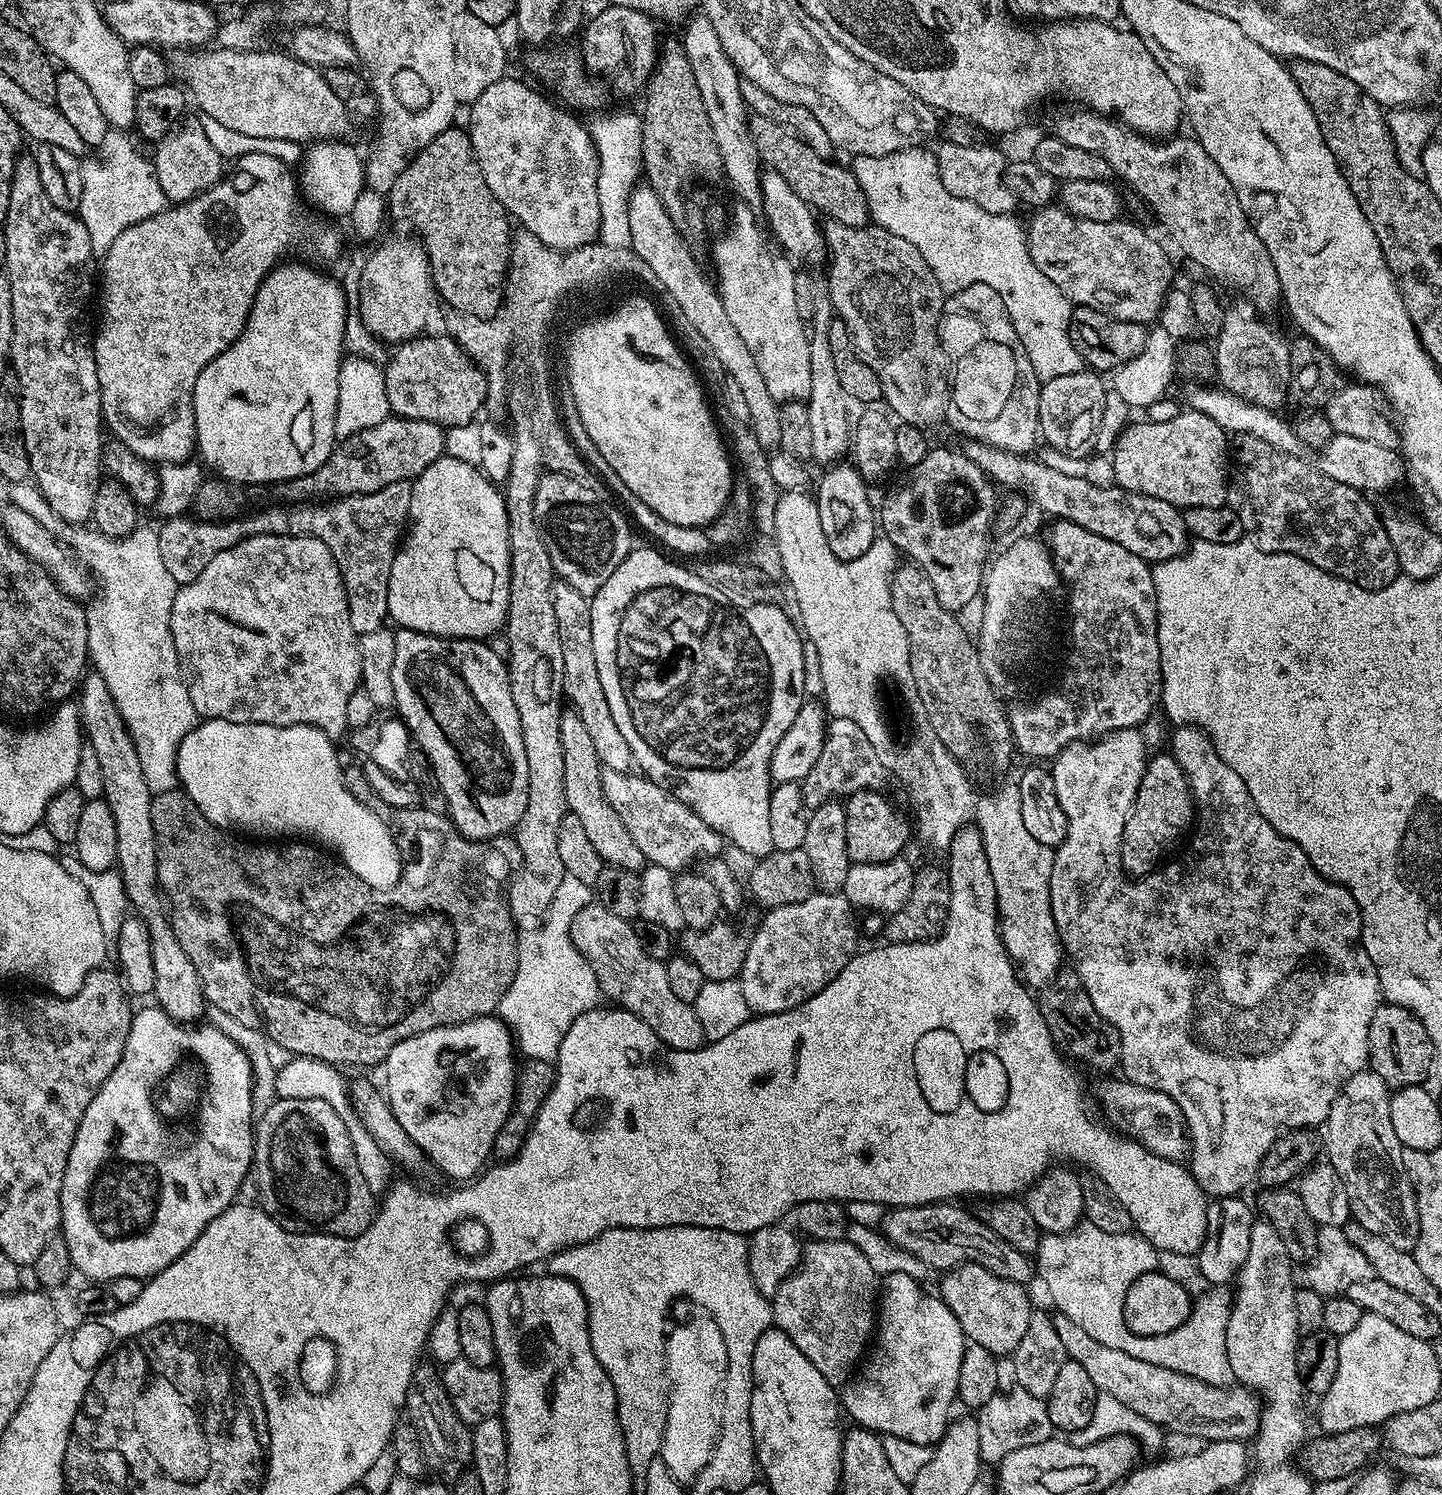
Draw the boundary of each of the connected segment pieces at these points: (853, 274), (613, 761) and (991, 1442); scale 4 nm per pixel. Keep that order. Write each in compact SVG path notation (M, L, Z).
M828 220L822 231L828 259L826 295L832 300L835 315L852 335L856 357L874 370L883 403L900 404L899 419L915 428L931 430L935 424L943 425L948 414L948 402L952 399L952 382L948 353L940 340L940 315L946 293L938 278L934 278L934 270L930 270L926 258L922 258L906 238L898 238L898 234L890 234L884 228L855 228Z
M563 582L553 583L552 597L554 598L554 614L558 618L558 638L562 638L562 670L567 701L571 709L582 718L582 723L585 724L591 740L594 741L594 754L598 754L601 765L610 770L627 772L634 764L632 751L630 746L626 746L626 738L622 735L622 730L618 730L618 725L614 723L614 714L610 714L610 705L606 703L606 694L602 691L602 681L598 679L598 661L594 659L594 634L590 630L592 606L589 597L578 594L574 586Z
M1017 1384L1011 1387L1002 1388L985 1406L977 1409L979 1452L983 1463L998 1464L1006 1454L1013 1453L1022 1446L1044 1442L1053 1437L1054 1429L1050 1422L1047 1403L1041 1397L1022 1390Z

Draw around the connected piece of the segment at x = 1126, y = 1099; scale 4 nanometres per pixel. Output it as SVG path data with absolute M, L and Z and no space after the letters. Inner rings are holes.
M1112 1078L1101 1079L1104 1081L1097 1086L1096 1092L1094 1088L1103 1119L1121 1136L1138 1141L1146 1150L1158 1154L1158 1158L1184 1164L1192 1154L1192 1139L1188 1137L1188 1123L1184 1120L1178 1102L1170 1098L1170 1094L1162 1094L1162 1090L1150 1090L1123 1078L1108 1079Z

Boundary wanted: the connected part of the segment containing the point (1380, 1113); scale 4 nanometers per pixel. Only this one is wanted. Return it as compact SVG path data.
M1365 1070L1351 1076L1340 1087L1334 1106L1330 1106L1328 1133L1323 1133L1322 1148L1327 1163L1338 1170L1338 1178L1346 1186L1352 1220L1386 1238L1390 1246L1412 1252L1420 1233L1416 1191L1408 1177L1406 1162L1402 1162L1405 1147L1398 1142L1398 1134L1394 1134L1394 1125L1390 1123L1391 1101L1388 1084L1376 1072Z

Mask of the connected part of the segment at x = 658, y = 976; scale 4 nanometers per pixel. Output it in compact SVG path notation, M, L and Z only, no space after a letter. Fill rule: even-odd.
M593 902L573 918L569 936L596 972L601 993L607 999L609 996L613 1005L642 1018L642 1022L646 1022L646 1026L658 1034L665 1048L696 1052L704 1047L706 1041L702 1034L702 1022L698 1022L695 1007L682 1002L682 998L670 990L665 961L650 958L650 954L642 950L636 929L629 921L618 918L618 914L610 914L606 906Z

